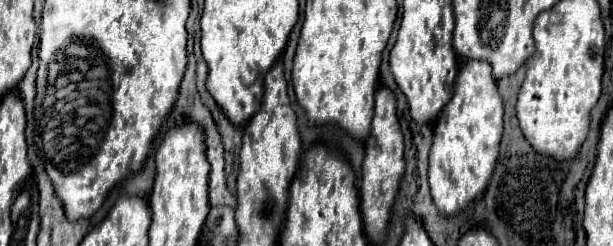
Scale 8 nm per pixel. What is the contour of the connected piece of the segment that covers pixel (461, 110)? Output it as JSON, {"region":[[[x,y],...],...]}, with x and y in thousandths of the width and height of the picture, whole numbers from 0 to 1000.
{"region":[[[763,240],[744,313],[741,337],[741,386],[731,411],[731,427],[721,443],[718,476],[708,500],[708,589],[701,606],[701,768],[711,841],[728,866],[741,874],[754,858],[767,817],[773,817],[796,752],[796,720],[803,711],[803,687],[809,679],[812,638],[812,589],[819,557],[819,402],[812,378],[809,321],[803,305],[803,272],[793,248],[773,248]]]}

